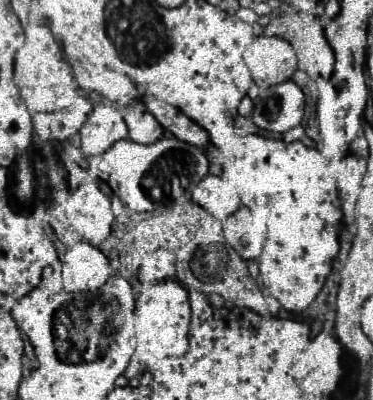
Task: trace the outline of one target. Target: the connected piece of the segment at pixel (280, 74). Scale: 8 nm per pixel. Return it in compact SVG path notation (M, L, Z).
M259 36L245 50L245 64L251 70L251 80L259 88L277 86L297 70L295 50L281 38Z

